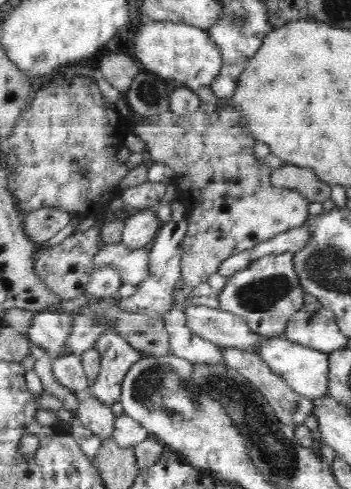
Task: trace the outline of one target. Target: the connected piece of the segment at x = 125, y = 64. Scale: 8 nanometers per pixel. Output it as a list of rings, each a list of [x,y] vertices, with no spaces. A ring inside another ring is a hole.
[[[109,53],[104,55],[96,66],[102,72],[106,82],[109,82],[122,95],[130,88],[134,77],[140,74],[140,63],[124,53]]]

